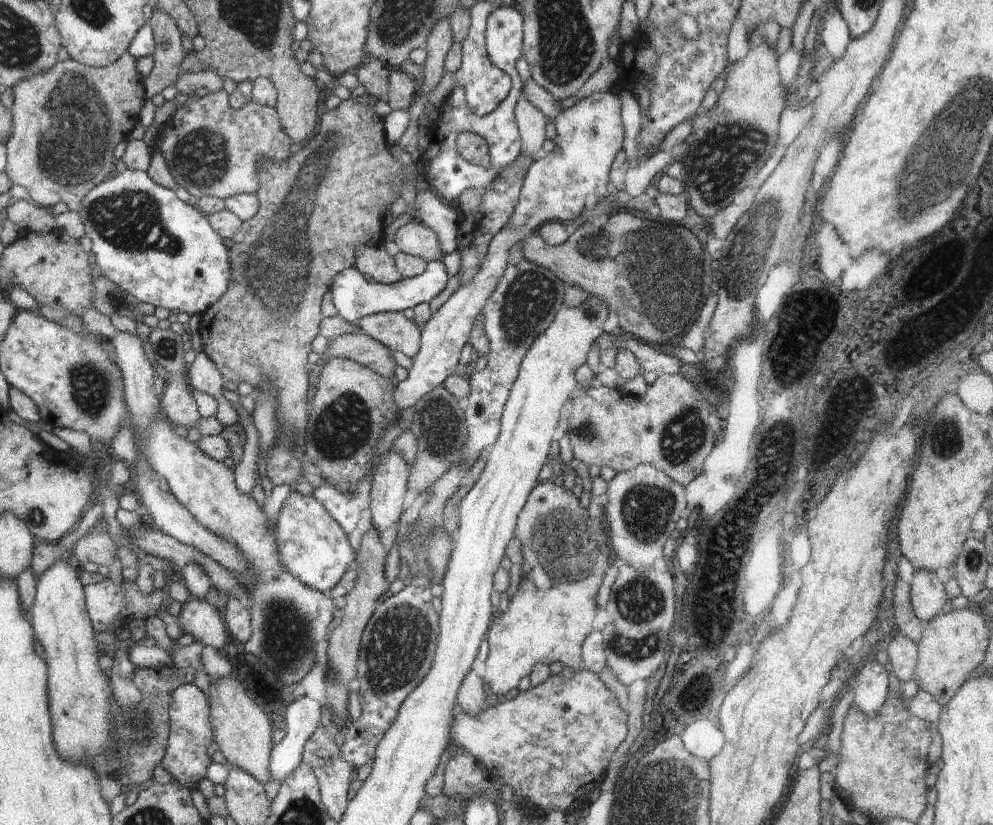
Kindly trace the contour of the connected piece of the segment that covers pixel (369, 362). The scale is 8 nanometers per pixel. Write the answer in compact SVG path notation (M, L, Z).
M356 333L343 334L329 340L328 348L320 356L324 362L340 357L353 360L391 380L394 375L394 366L397 365L391 352L390 348L371 336Z

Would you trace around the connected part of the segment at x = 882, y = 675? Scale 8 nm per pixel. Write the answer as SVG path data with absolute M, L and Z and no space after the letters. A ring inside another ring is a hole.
M870 660L859 675L854 680L854 700L852 705L856 705L863 713L873 717L884 704L889 691L890 682L884 666L874 660Z

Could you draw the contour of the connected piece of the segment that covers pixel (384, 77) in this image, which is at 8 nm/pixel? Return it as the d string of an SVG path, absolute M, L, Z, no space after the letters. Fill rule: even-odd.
M368 58L354 70L356 78L368 96L372 94L376 98L384 99L389 87L389 70L384 61Z

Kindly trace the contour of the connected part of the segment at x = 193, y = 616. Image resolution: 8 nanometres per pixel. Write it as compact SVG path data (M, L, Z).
M189 598L182 603L181 611L176 618L183 634L190 634L195 642L202 643L204 647L221 651L229 639L218 610L206 600Z

